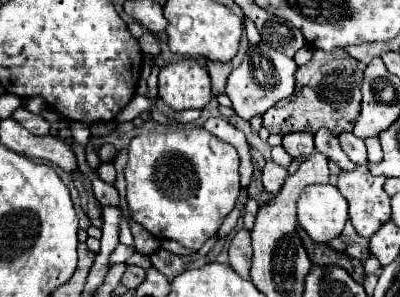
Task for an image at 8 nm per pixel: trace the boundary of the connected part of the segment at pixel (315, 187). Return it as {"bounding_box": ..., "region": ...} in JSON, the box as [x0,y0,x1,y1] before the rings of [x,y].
{"bounding_box":[297,184,347,242],"region":[[[311,184],[299,194],[297,222],[315,242],[327,242],[345,228],[347,200],[331,184]]]}

